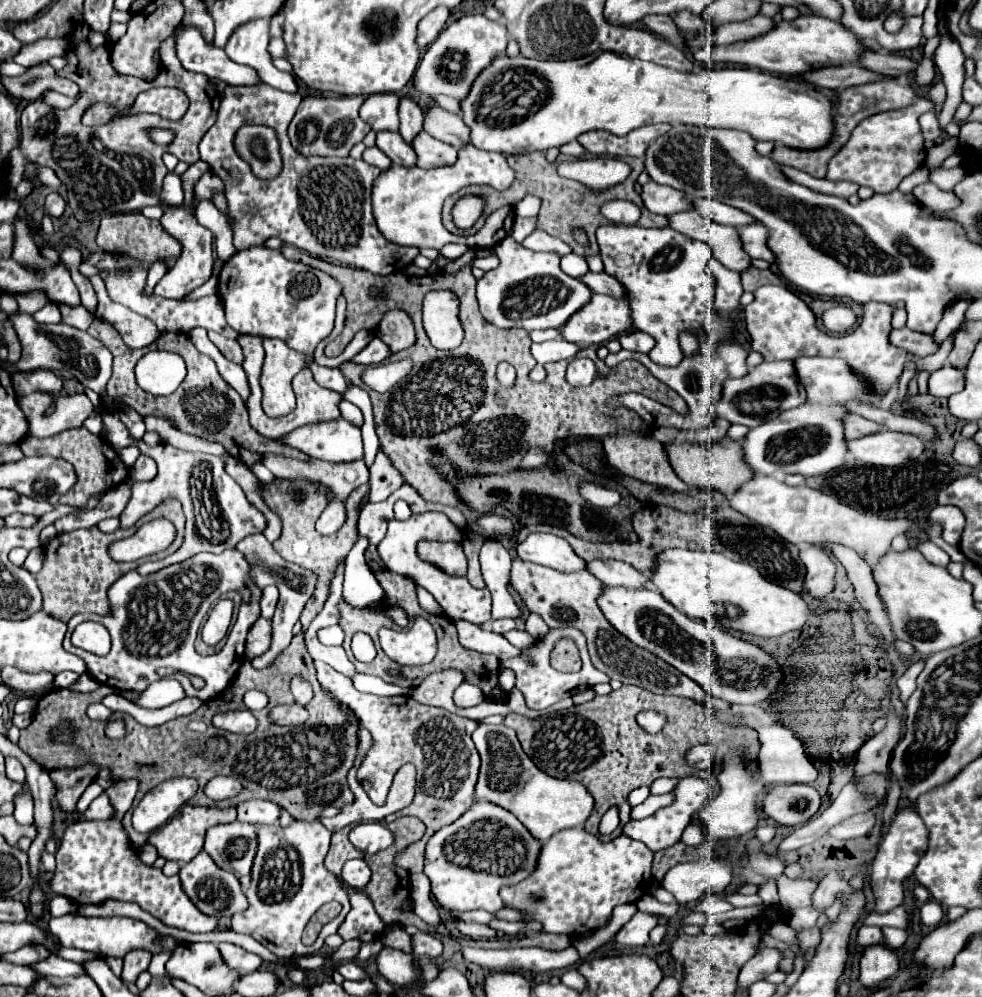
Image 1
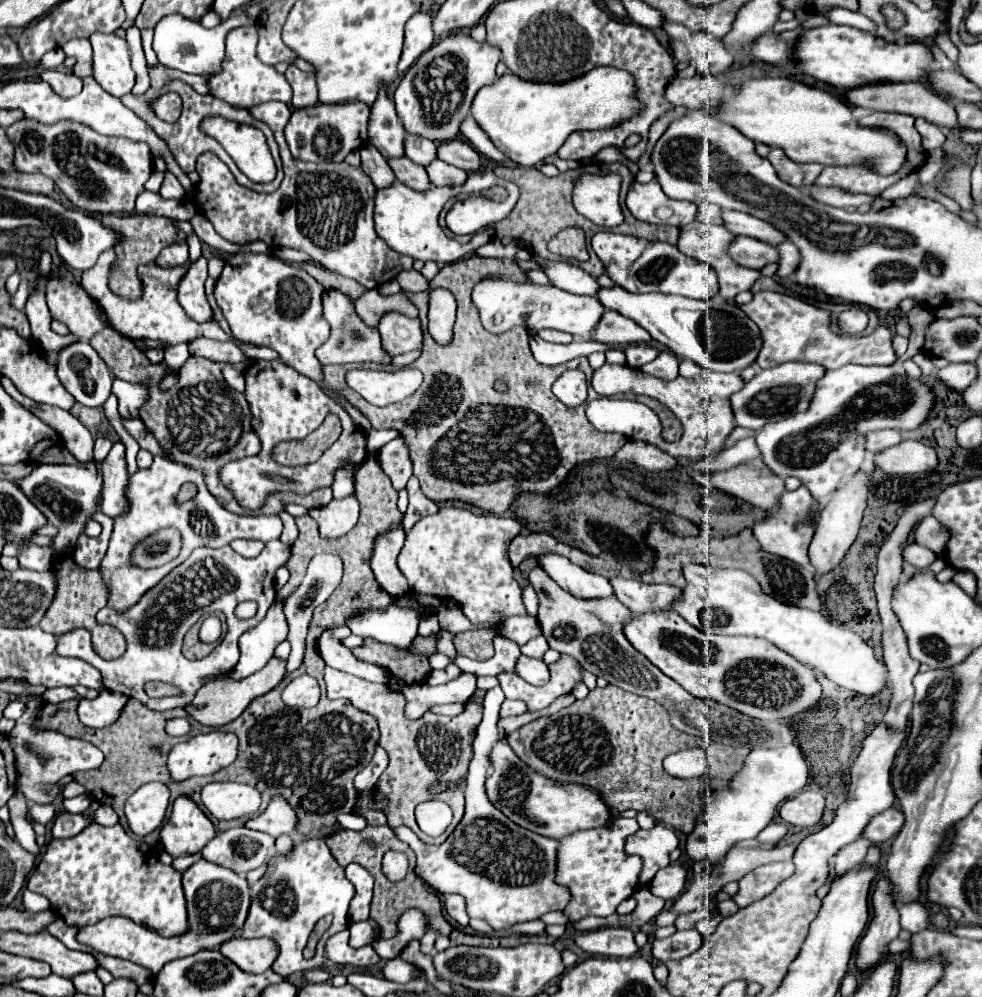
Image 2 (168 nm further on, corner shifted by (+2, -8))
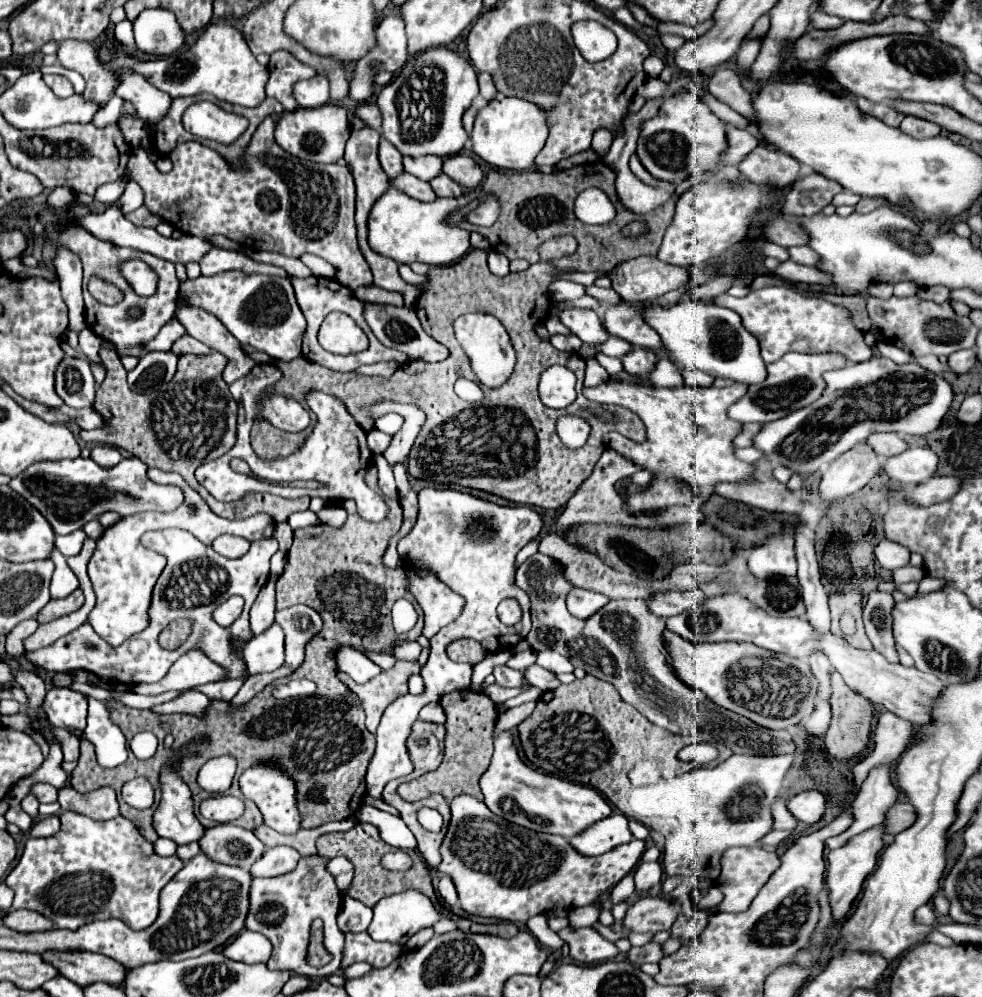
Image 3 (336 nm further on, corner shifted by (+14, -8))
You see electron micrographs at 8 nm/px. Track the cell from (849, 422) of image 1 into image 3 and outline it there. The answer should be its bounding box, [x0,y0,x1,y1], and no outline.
[866,434,908,456]

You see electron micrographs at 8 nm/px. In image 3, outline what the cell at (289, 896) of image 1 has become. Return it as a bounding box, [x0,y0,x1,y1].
[246,856,344,978]

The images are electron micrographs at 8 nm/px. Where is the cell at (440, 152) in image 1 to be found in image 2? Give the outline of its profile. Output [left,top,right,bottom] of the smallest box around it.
[426,160,468,186]

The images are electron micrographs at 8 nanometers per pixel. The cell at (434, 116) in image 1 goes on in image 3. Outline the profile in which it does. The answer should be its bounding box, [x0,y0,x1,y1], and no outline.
[442,154,482,188]

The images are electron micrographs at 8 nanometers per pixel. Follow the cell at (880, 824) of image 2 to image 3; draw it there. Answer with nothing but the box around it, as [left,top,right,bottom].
[884,800,916,834]

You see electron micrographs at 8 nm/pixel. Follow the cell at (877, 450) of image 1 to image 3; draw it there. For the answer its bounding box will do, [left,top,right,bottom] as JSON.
[882,448,938,486]

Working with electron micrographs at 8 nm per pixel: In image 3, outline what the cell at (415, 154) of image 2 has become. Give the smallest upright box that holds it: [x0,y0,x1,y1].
[404,156,442,180]

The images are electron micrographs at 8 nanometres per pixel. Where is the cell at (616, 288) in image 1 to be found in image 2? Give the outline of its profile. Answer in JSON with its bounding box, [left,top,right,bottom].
[598,286,762,372]

